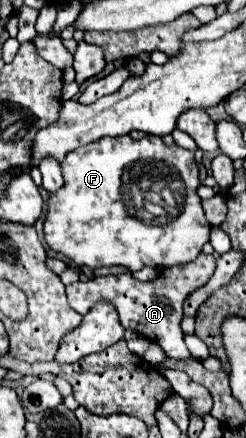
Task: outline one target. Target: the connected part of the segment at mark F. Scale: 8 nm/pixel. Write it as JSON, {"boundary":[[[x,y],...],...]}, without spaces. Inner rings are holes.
{"boundary":[[[145,135],[143,139],[101,137],[89,145],[83,145],[67,153],[61,163],[65,185],[57,195],[49,195],[49,213],[43,225],[47,245],[73,265],[87,265],[89,269],[123,265],[131,273],[143,267],[173,267],[193,261],[203,245],[209,241],[211,225],[205,219],[201,197],[197,195],[199,165],[193,153],[177,145],[165,145],[157,135]],[[161,161],[173,167],[183,181],[187,197],[179,197],[179,215],[155,217],[145,209],[135,209],[129,201],[129,193],[123,193],[123,171],[137,163]]]}

